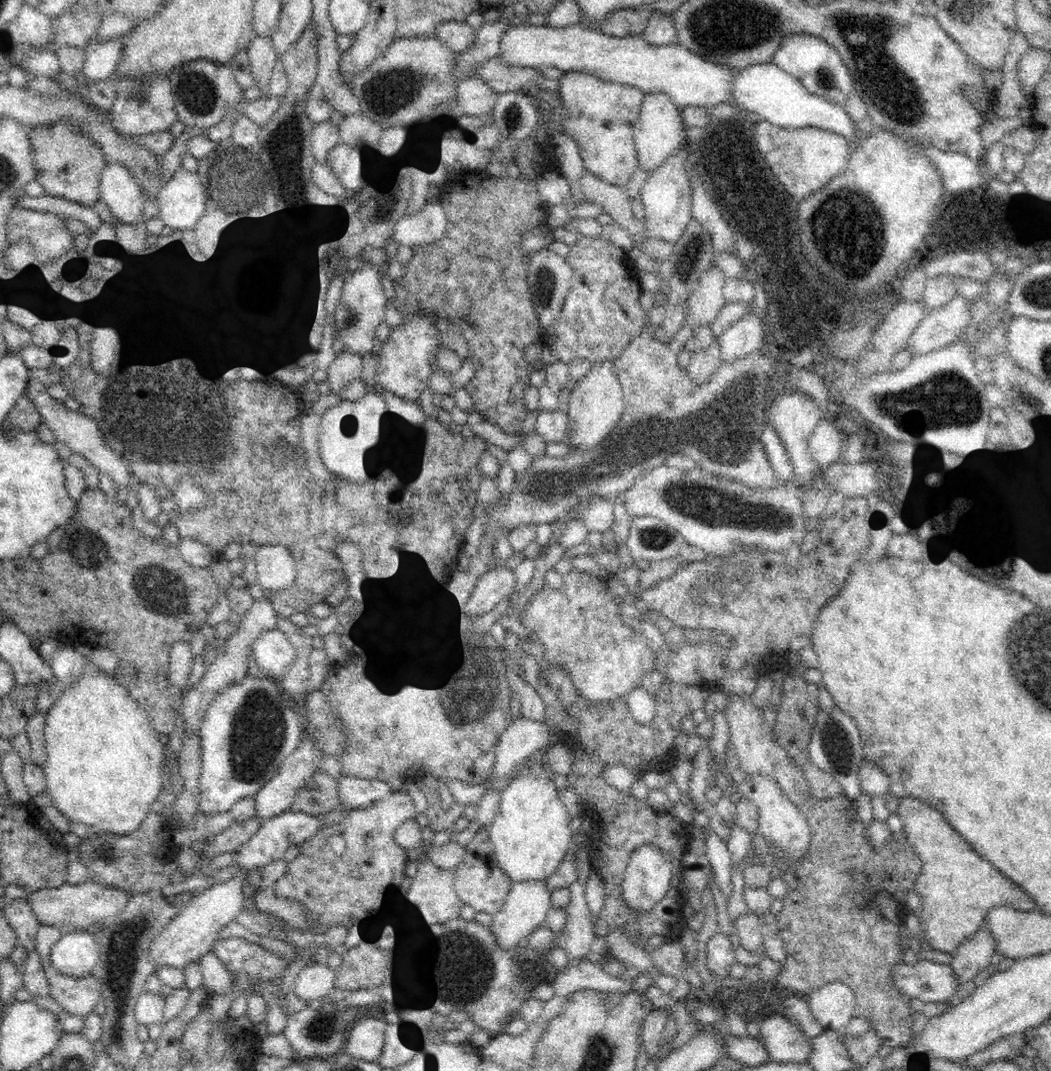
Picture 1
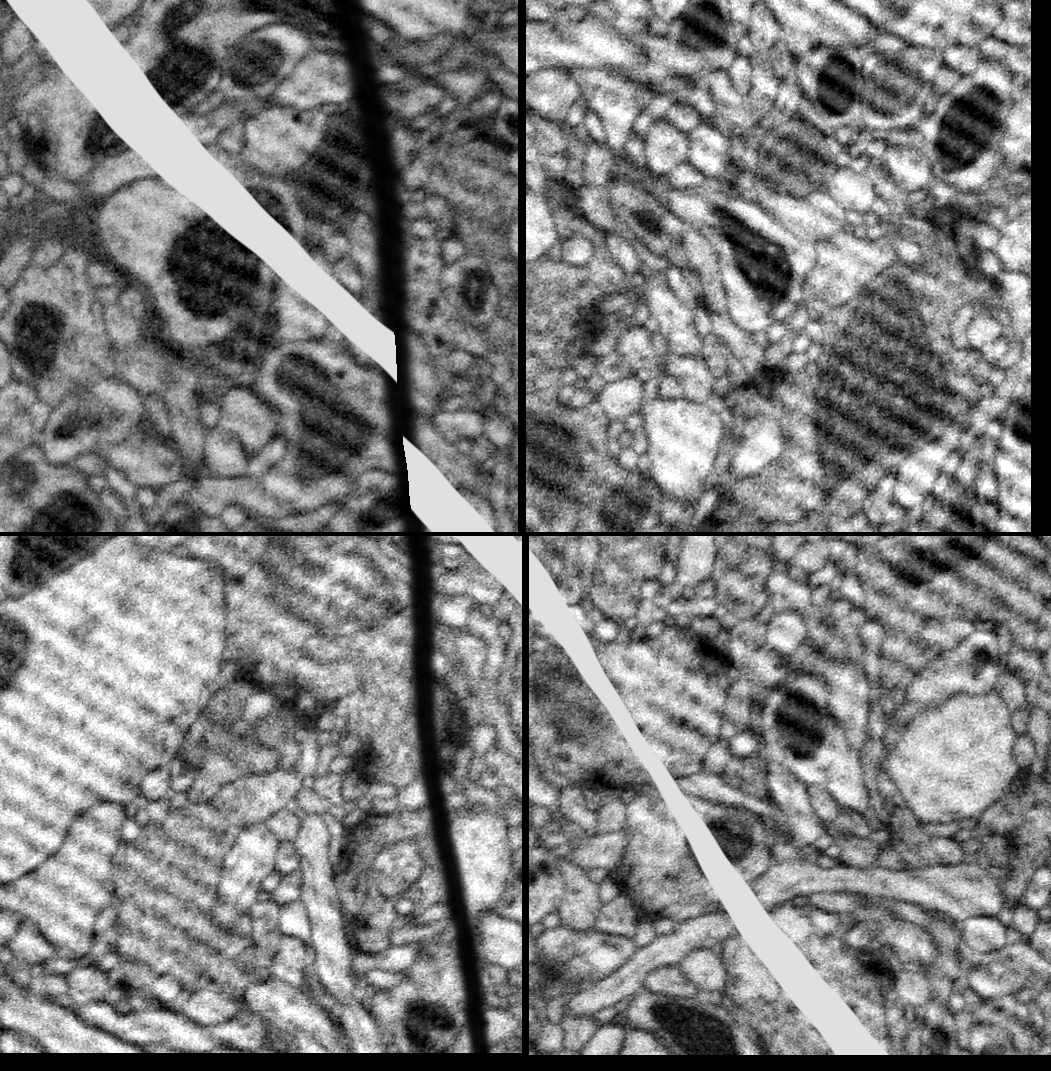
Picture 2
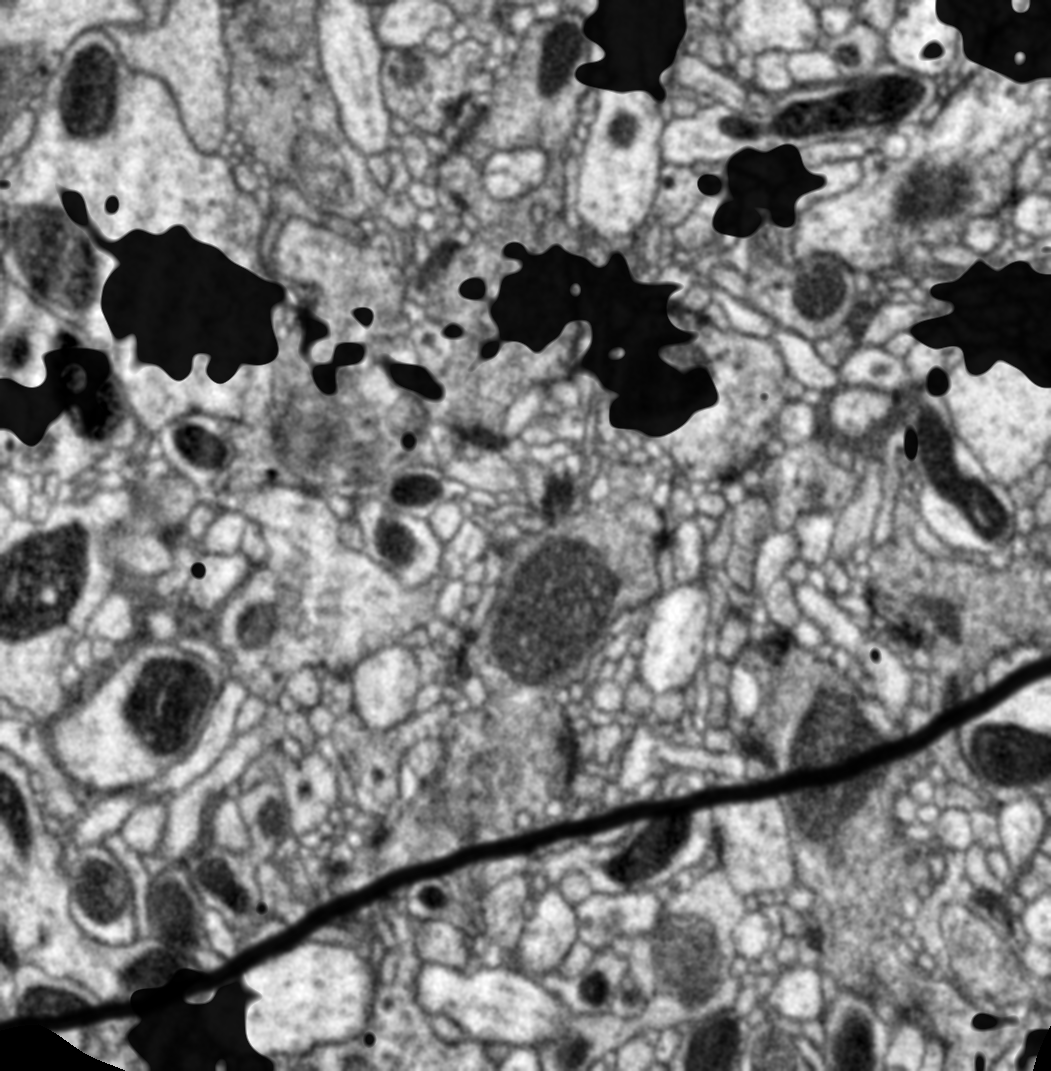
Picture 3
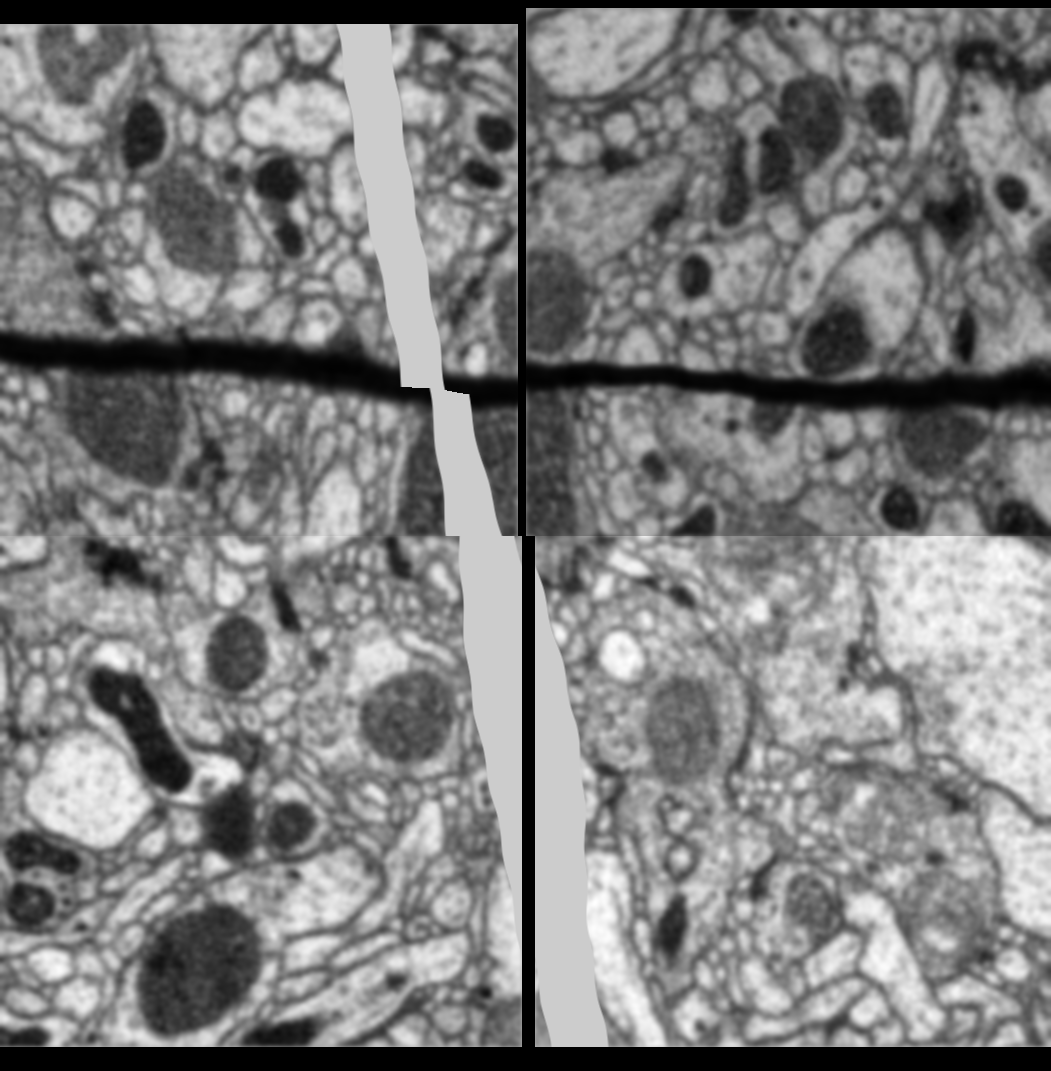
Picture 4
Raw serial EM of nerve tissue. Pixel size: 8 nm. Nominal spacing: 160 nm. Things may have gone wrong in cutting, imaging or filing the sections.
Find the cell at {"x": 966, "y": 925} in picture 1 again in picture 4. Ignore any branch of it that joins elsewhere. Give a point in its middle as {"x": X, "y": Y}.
{"x": 1041, "y": 865}

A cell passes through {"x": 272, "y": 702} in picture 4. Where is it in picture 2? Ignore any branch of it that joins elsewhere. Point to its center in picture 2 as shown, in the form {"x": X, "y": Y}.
{"x": 740, "y": 699}

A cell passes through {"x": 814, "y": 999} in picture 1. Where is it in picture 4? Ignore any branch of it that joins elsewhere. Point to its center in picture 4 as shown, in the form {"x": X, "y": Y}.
{"x": 873, "y": 1009}

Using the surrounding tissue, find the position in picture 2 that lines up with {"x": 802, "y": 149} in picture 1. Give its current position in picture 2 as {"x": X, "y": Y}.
{"x": 286, "y": 131}

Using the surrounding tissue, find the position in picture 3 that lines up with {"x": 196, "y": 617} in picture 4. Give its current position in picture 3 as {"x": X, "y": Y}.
{"x": 857, "y": 528}

